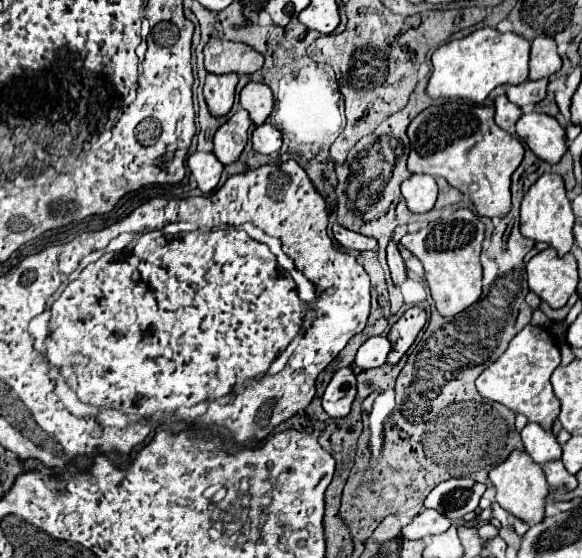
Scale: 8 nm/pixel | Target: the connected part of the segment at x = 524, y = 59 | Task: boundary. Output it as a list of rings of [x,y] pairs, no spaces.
[[[493,27],[473,31],[463,39],[449,41],[433,53],[433,75],[427,85],[427,95],[459,97],[473,103],[483,103],[497,85],[517,85],[529,77],[531,43],[517,33],[499,33]]]

